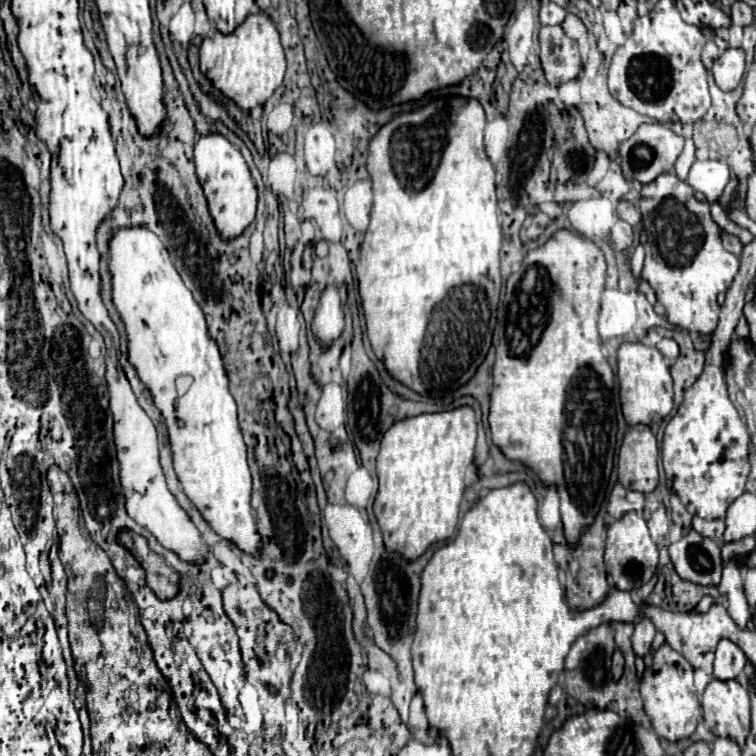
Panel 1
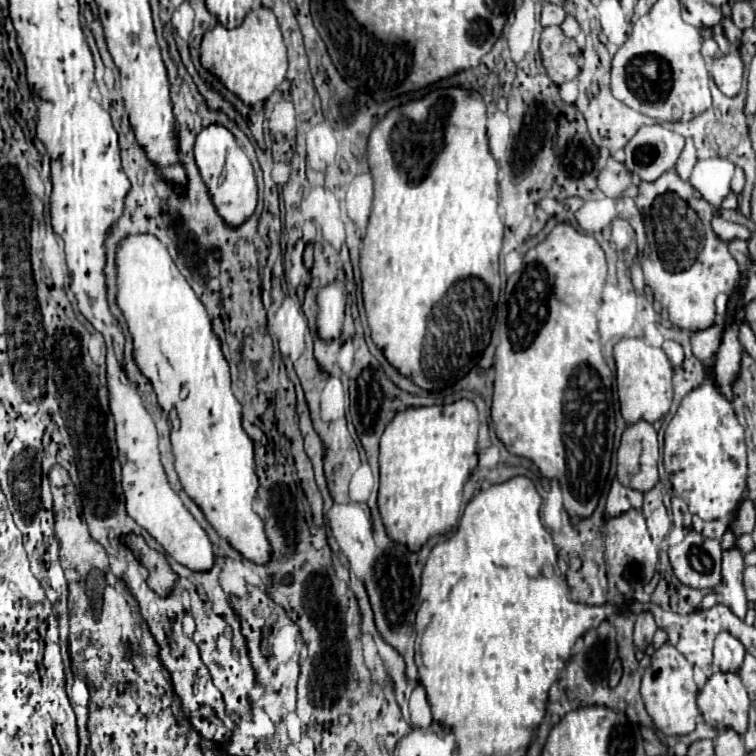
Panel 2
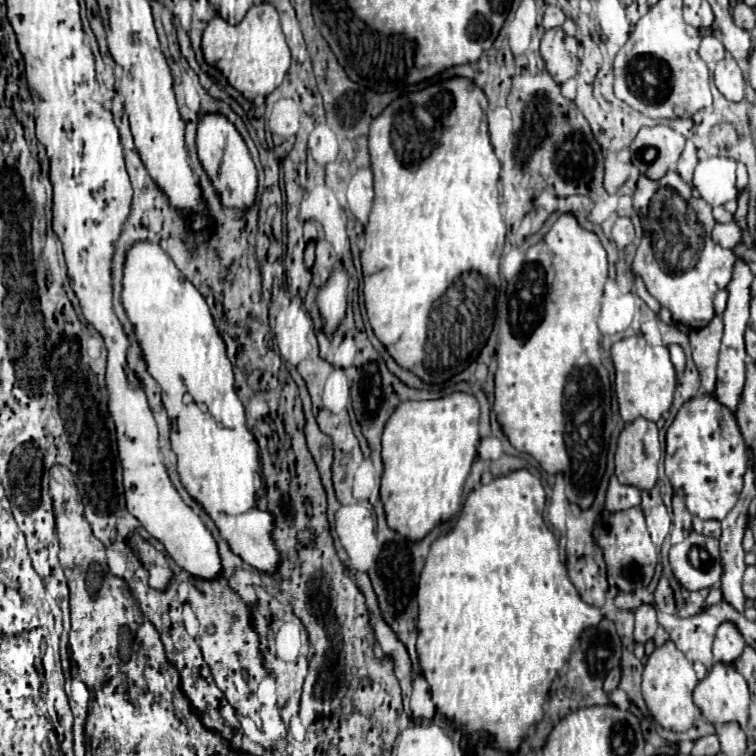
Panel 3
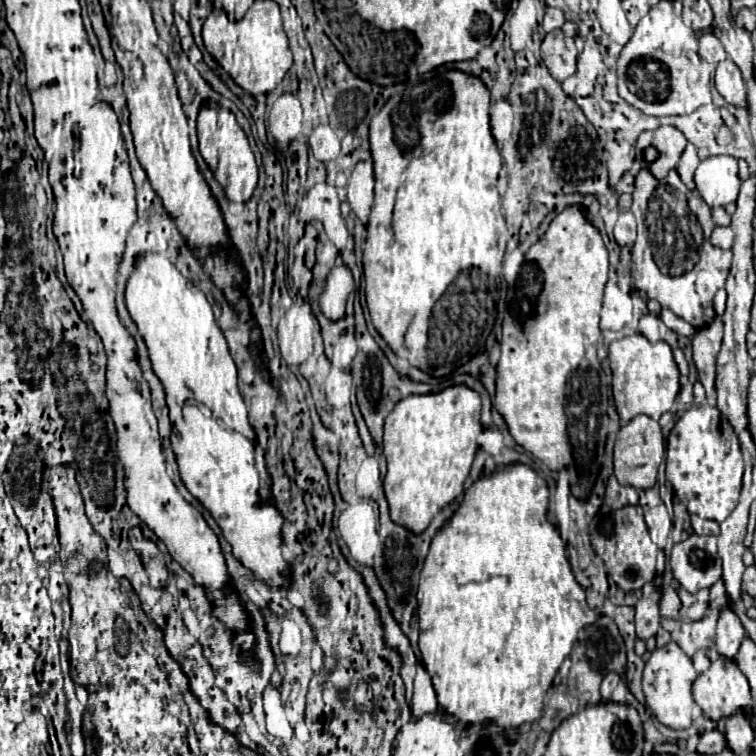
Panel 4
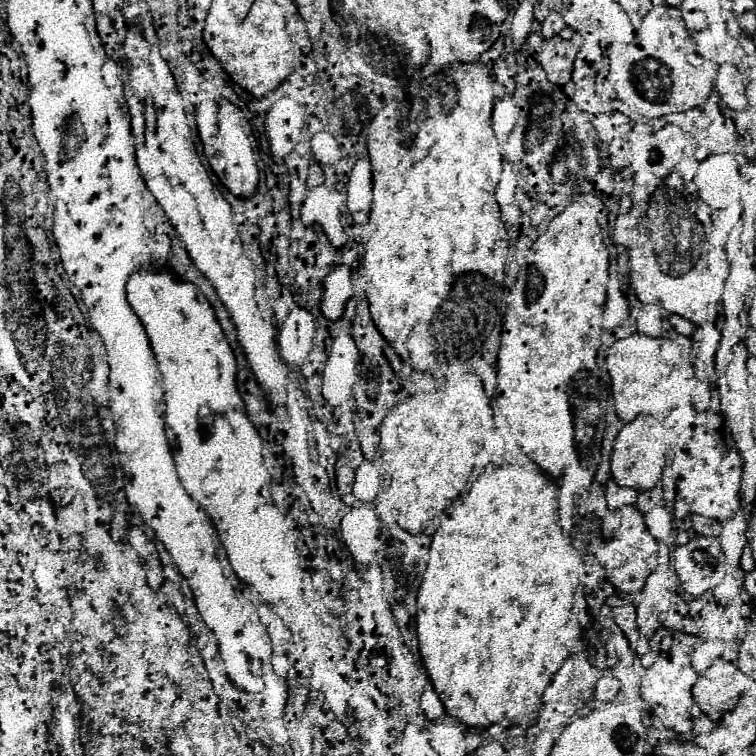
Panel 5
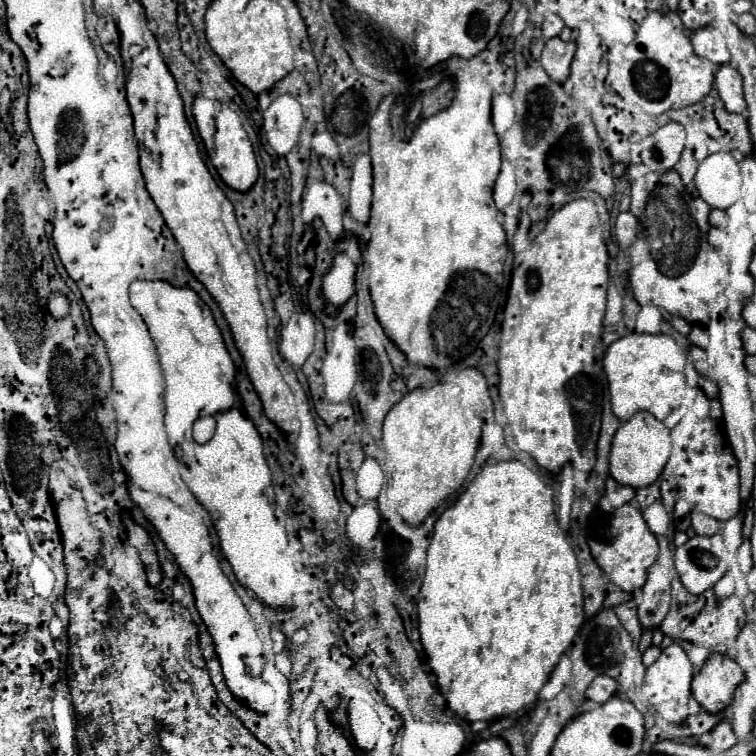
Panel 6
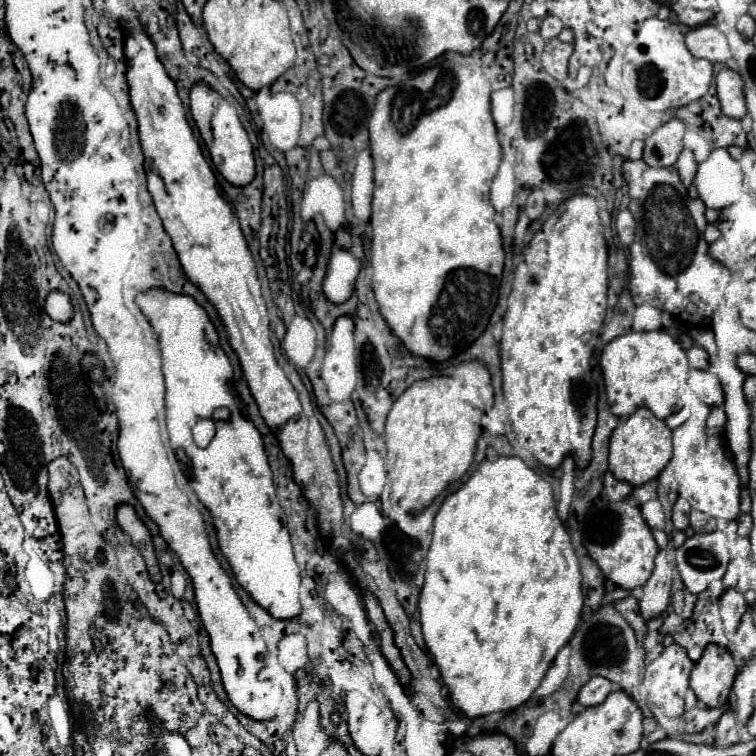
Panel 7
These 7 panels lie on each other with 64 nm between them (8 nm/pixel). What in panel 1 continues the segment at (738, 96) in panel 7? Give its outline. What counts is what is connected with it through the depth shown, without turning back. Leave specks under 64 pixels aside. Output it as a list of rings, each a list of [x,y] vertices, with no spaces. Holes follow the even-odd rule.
[[[728,48],[712,66],[712,76],[720,90],[732,92],[744,76],[744,50]]]

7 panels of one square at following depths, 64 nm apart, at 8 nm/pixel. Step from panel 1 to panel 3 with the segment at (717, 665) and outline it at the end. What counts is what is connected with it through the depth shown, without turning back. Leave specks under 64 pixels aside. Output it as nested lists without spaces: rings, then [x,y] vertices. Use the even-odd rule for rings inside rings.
[[[732,622],[720,624],[714,638],[714,662],[732,664],[744,650],[746,642],[740,636],[740,630]]]

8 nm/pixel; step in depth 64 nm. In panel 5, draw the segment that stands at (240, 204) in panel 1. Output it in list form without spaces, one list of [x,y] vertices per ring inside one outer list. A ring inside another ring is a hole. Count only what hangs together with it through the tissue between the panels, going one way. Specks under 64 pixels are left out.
[[[200,102],[196,106],[196,126],[200,132],[200,140],[204,144],[208,162],[212,164],[216,174],[222,178],[224,186],[236,196],[250,194],[258,180],[258,164],[254,158],[250,140],[244,128],[240,126],[234,110],[228,106],[220,106],[216,102]]]

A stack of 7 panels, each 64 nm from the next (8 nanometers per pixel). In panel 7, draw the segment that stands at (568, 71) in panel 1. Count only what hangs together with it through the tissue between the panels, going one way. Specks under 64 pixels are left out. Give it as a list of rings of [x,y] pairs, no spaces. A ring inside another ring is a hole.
[[[552,38],[550,42],[546,42],[544,54],[542,54],[544,70],[562,82],[568,76],[568,58],[572,50],[574,50],[574,44],[566,44],[558,38]]]

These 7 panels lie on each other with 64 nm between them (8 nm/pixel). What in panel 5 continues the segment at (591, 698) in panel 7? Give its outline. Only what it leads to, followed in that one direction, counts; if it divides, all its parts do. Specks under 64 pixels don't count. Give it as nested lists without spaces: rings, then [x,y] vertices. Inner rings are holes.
[[[602,676],[594,686],[594,698],[600,702],[610,702],[618,696],[620,682],[614,676]]]

